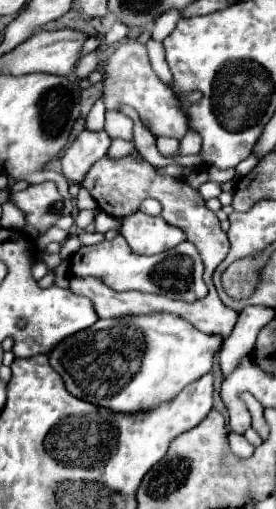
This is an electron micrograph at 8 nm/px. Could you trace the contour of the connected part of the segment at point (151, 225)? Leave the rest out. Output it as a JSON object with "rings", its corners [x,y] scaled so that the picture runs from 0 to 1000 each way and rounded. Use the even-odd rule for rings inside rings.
{"rings":[[[486,418],[442,430],[442,454],[457,477],[514,501],[587,497],[674,473],[674,458],[652,446],[609,442],[587,426],[543,426],[522,418]]]}

